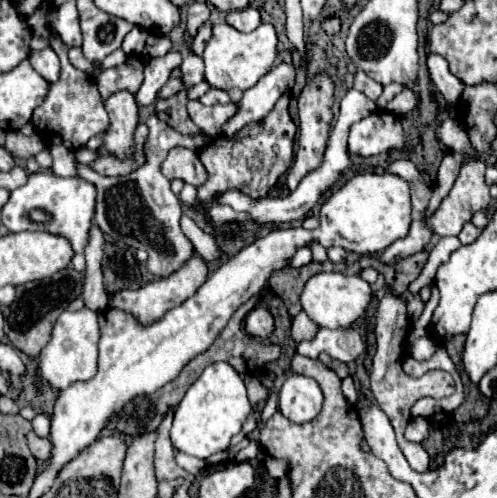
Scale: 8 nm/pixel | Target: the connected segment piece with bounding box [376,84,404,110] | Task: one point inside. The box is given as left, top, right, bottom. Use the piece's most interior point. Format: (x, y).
(391, 90)

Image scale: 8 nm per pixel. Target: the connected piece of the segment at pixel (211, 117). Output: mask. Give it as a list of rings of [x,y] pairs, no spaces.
[[[198,100],[188,102],[188,114],[192,122],[202,128],[210,136],[218,136],[222,132],[222,126],[226,120],[230,120],[236,114],[236,106],[230,104],[216,104],[216,106],[204,106]]]

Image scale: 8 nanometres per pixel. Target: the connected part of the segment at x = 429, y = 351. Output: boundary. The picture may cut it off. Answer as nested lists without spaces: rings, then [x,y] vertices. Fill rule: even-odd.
[[[422,336],[422,338],[416,338],[410,346],[410,356],[416,358],[416,360],[428,360],[432,354],[436,352],[436,344],[432,342],[430,336]]]

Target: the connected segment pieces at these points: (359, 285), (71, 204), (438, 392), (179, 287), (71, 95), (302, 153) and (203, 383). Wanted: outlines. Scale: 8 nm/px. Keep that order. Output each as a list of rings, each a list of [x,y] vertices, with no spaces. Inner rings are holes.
[[[320,272],[312,276],[300,296],[304,312],[324,328],[350,328],[368,308],[372,300],[372,288],[360,276],[340,274],[340,272]]]
[[[36,172],[28,176],[28,182],[16,190],[12,190],[8,204],[2,208],[2,224],[12,230],[12,232],[24,232],[24,230],[34,230],[34,232],[48,232],[56,236],[64,236],[74,250],[72,256],[72,266],[78,272],[84,272],[84,248],[88,244],[88,232],[92,228],[96,212],[96,188],[82,180],[82,178],[60,178],[52,172]],[[30,210],[44,210],[50,218],[48,222],[40,224],[30,220]]]
[[[390,288],[384,290],[384,296],[378,304],[378,312],[376,312],[376,354],[374,354],[374,368],[370,374],[370,388],[372,388],[372,396],[378,402],[378,406],[386,412],[394,432],[396,432],[396,442],[404,454],[404,458],[408,460],[408,464],[412,466],[412,470],[416,472],[426,472],[428,470],[428,454],[422,448],[420,443],[408,442],[404,438],[404,428],[410,422],[410,408],[416,400],[424,398],[424,396],[434,396],[434,398],[444,398],[450,396],[454,392],[454,380],[448,372],[442,370],[434,370],[424,374],[422,378],[410,378],[404,374],[400,360],[403,355],[403,343],[405,343],[404,332],[406,332],[406,324],[398,324],[400,318],[408,318],[406,314],[406,300],[402,296],[396,296]]]
[[[192,254],[176,272],[172,272],[166,278],[154,280],[154,282],[146,282],[142,288],[138,290],[124,290],[124,292],[116,292],[110,298],[110,306],[112,308],[120,308],[126,310],[130,314],[134,314],[142,324],[150,324],[154,320],[160,320],[170,308],[180,306],[184,300],[188,300],[208,278],[208,264],[202,256]]]
[[[52,30],[50,34],[50,48],[58,54],[60,64],[62,64],[62,72],[60,72],[60,80],[56,84],[50,86],[44,102],[34,110],[32,114],[32,124],[38,132],[38,136],[48,144],[62,144],[68,150],[76,152],[78,148],[82,148],[92,136],[104,134],[108,130],[108,112],[104,110],[102,104],[102,96],[96,88],[96,80],[94,76],[74,68],[68,60],[68,46],[60,40],[60,36]]]
[[[316,74],[308,80],[304,86],[300,98],[298,98],[298,110],[300,110],[300,138],[298,138],[298,150],[294,156],[294,164],[288,170],[288,188],[294,190],[300,180],[314,170],[320,164],[320,158],[324,156],[328,138],[330,138],[330,122],[332,122],[332,104],[334,104],[334,82],[330,76]]]
[[[228,362],[210,364],[188,388],[174,412],[174,424],[170,432],[172,446],[196,458],[208,458],[216,452],[222,452],[228,448],[230,438],[242,430],[242,424],[250,412],[252,406],[238,372]]]

